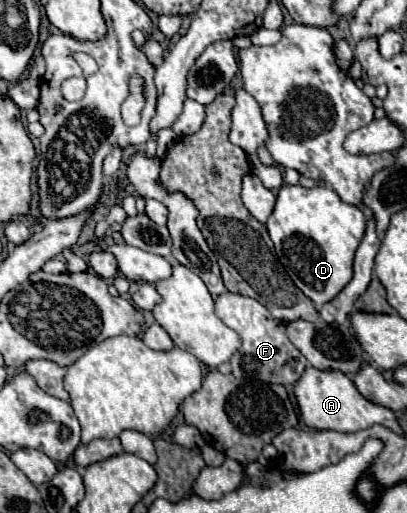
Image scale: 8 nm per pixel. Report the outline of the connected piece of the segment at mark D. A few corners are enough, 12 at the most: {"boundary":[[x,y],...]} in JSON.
{"boundary":[[283,184],[277,258],[321,306],[353,276],[365,214],[327,186]]}

